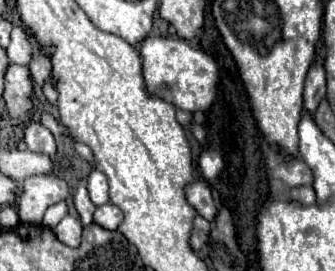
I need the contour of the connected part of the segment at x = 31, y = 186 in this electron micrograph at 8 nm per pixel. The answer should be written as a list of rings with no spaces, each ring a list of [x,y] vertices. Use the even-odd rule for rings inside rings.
[[[55,174],[31,176],[21,186],[19,220],[23,224],[41,224],[45,210],[67,198],[67,182]]]

